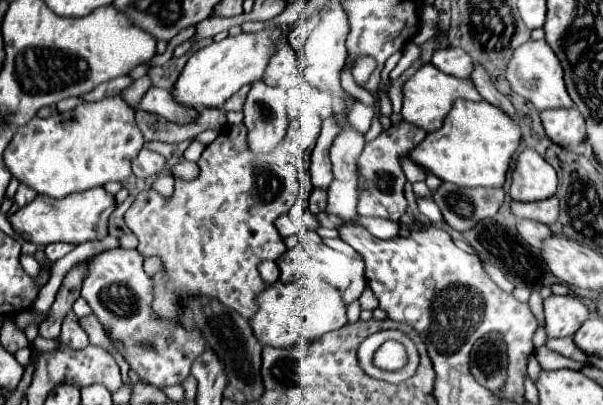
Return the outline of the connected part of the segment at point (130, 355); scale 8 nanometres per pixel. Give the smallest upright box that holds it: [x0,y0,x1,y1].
[80,249,206,387]

